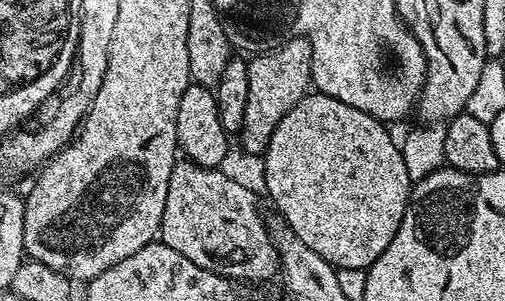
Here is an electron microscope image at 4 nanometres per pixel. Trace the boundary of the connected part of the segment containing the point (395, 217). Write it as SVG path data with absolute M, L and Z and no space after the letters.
M313 91L302 101L295 103L295 107L291 107L291 111L287 111L287 115L283 115L279 127L275 127L275 135L271 135L271 143L265 148L263 154L265 189L269 192L274 207L277 208L276 212L289 224L291 231L295 231L295 235L299 235L299 239L303 239L303 243L307 243L307 247L311 247L311 251L315 251L315 255L323 255L323 259L327 259L327 263L331 263L337 269L368 270L369 266L375 263L375 259L379 259L379 255L383 255L383 251L387 251L391 239L395 239L395 231L399 231L399 223L403 223L403 215L411 192L411 182L407 175L407 166L403 164L401 146L396 140L393 142L392 135L385 129L388 128L371 115L367 115L347 103L339 103L339 99L331 99L331 95Z

